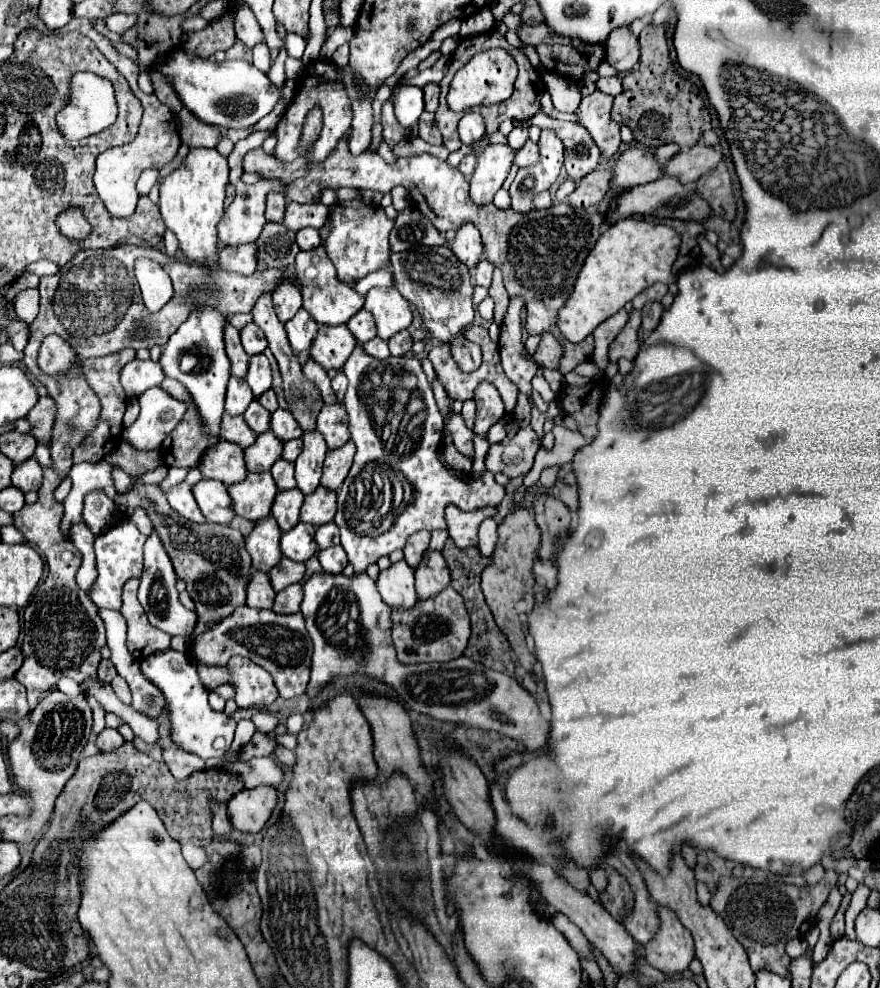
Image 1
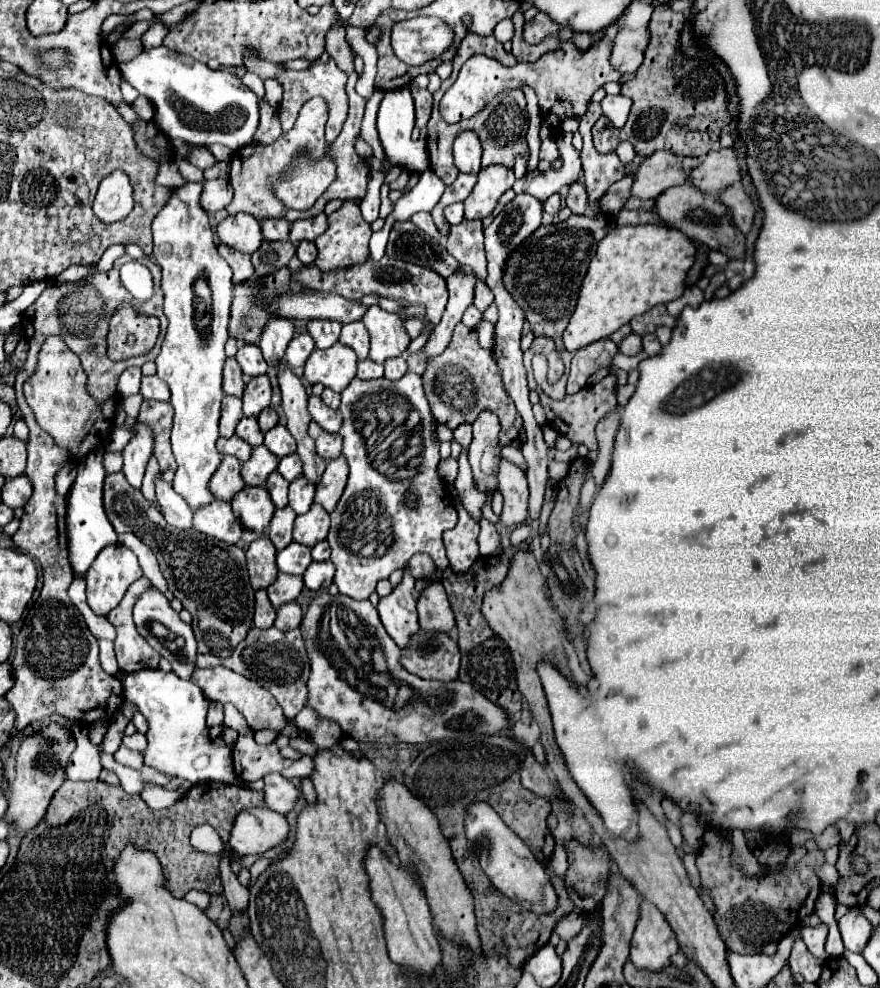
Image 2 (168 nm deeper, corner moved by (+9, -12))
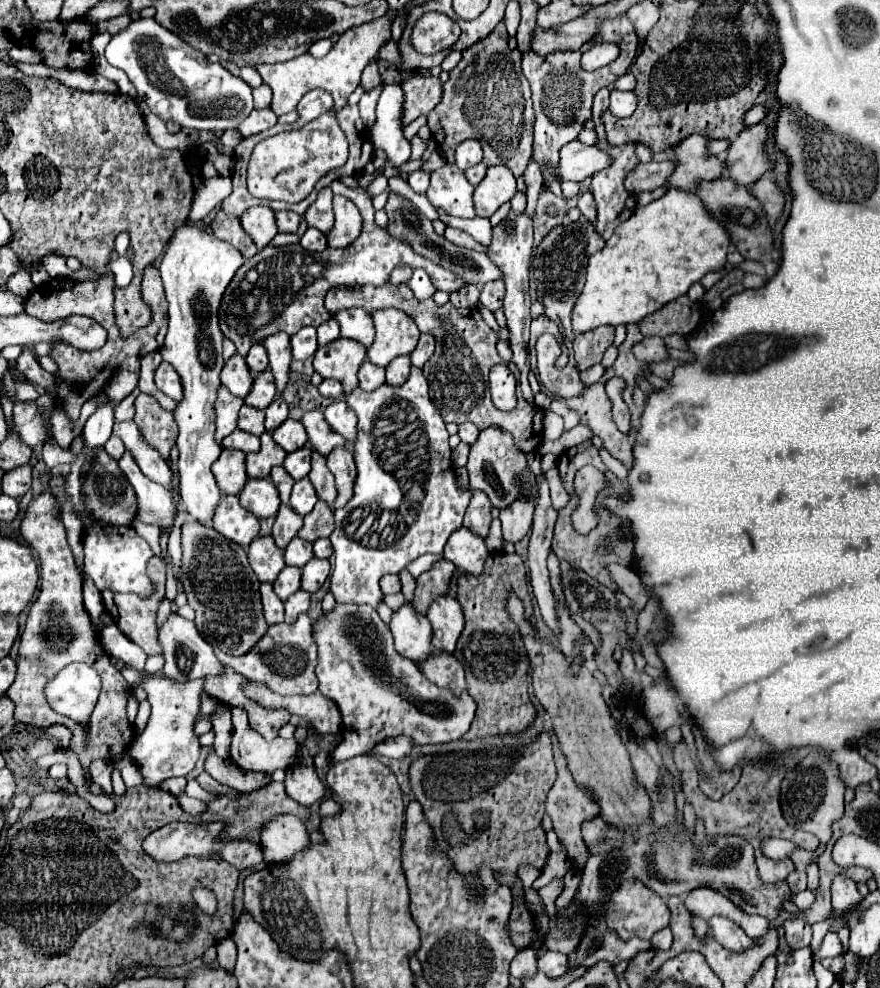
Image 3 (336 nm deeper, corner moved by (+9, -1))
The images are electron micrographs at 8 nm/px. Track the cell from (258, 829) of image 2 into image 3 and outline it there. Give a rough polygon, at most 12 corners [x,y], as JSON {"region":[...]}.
{"region":[[277,814],[259,828],[265,864],[309,846],[303,822]]}

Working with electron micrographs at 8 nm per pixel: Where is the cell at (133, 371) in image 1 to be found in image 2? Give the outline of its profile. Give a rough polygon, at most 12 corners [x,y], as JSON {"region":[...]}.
{"region":[[157,375],[143,377],[141,395],[145,399],[169,401],[167,383]]}

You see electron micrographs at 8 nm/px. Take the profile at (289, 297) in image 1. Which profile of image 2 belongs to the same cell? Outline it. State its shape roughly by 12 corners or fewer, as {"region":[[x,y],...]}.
{"region":[[285,317],[269,321],[259,347],[269,367],[285,359],[295,335]]}

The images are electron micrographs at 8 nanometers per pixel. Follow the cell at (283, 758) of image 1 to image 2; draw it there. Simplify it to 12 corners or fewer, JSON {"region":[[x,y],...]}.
{"region":[[309,778],[300,779],[300,790],[309,804],[316,791]]}

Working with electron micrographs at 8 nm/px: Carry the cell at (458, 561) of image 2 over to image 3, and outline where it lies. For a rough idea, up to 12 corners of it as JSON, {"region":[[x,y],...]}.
{"region":[[465,526],[451,534],[445,560],[469,574],[483,572],[489,550]]}

